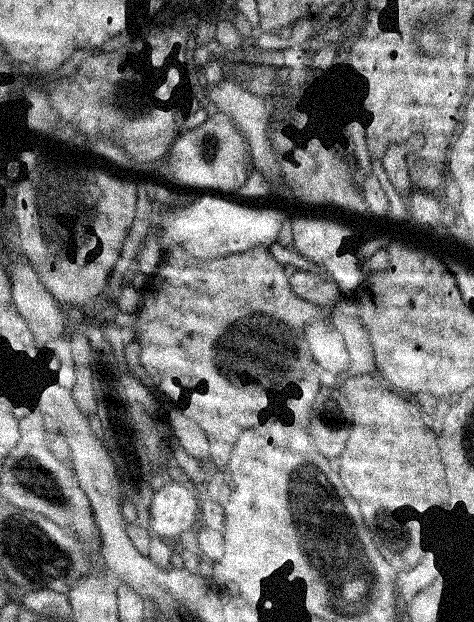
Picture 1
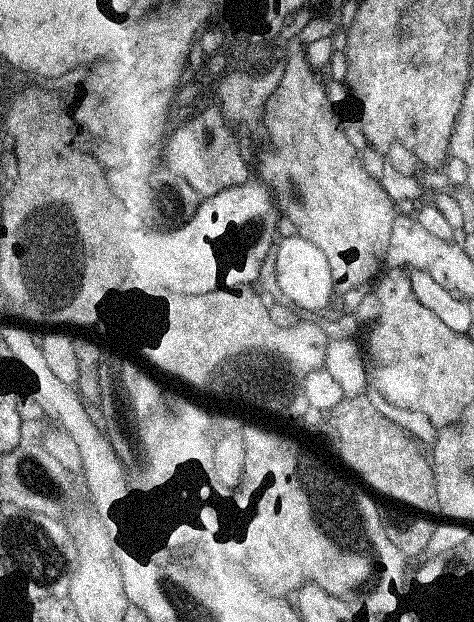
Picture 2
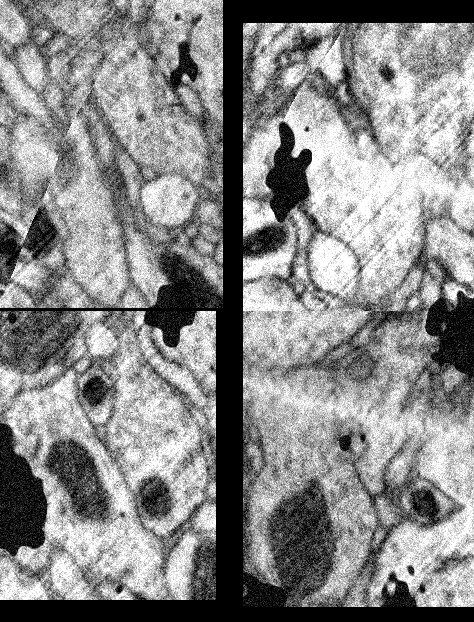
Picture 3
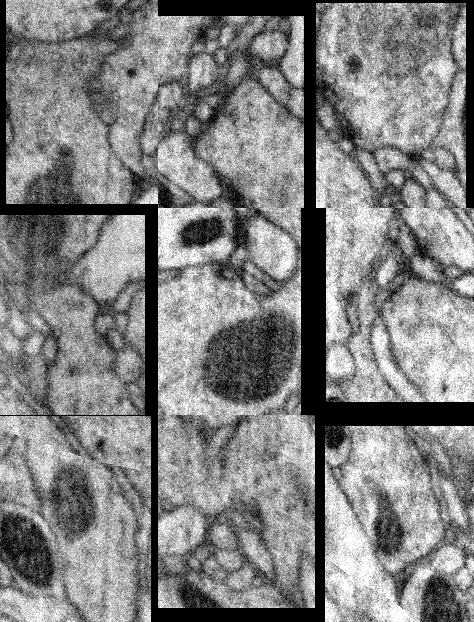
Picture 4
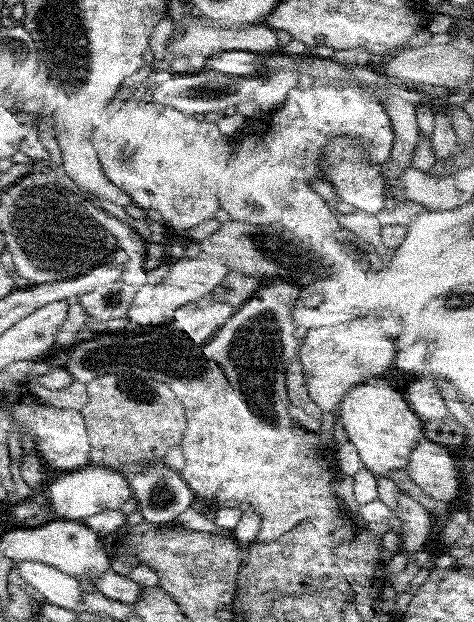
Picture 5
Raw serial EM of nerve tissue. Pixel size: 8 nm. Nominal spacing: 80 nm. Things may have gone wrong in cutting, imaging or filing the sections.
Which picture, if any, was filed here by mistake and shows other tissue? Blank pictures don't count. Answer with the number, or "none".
5

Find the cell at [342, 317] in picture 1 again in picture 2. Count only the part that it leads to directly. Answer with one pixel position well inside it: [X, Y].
[344, 357]

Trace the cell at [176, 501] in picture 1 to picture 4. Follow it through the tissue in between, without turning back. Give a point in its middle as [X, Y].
[179, 532]

